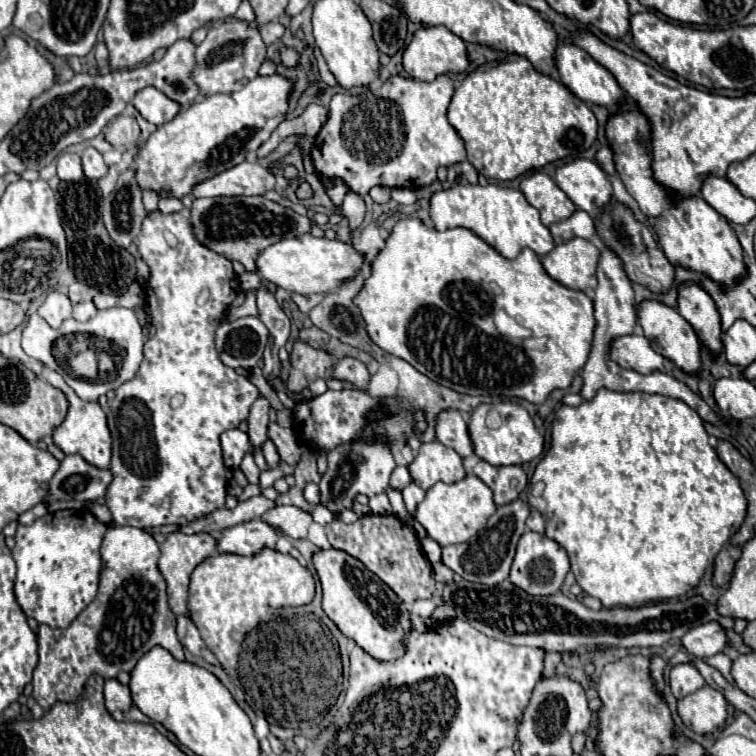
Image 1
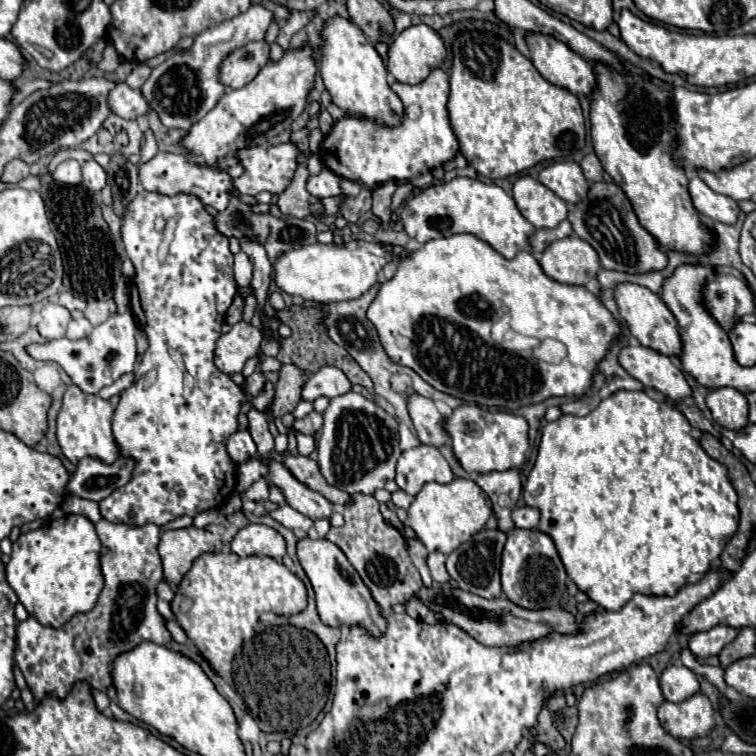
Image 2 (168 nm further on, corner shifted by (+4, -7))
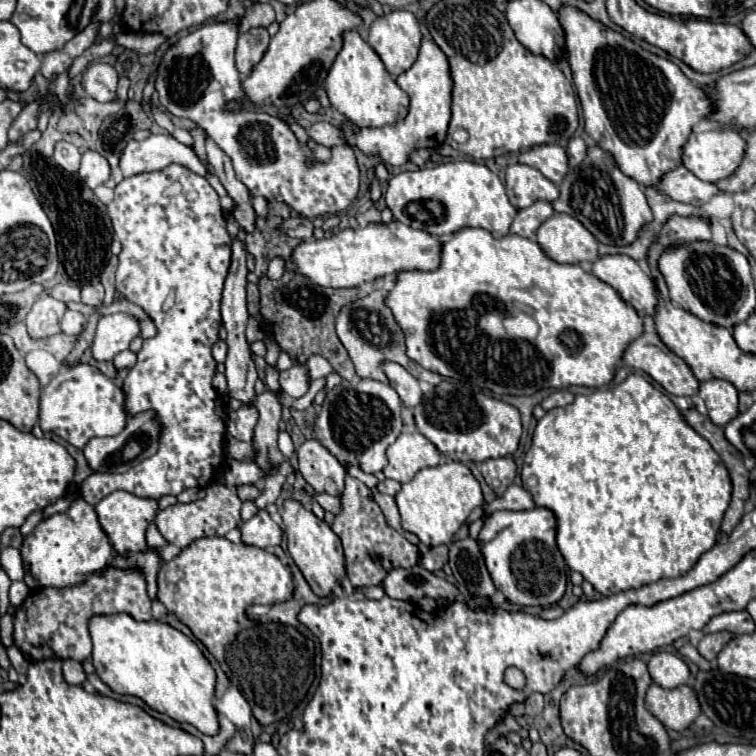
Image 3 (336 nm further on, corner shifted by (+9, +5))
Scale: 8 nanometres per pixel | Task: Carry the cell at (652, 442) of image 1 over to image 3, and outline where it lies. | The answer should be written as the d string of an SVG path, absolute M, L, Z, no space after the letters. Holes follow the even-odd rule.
M630 374L624 382L620 382L614 388L602 388L602 390L594 390L592 394L576 396L576 400L564 408L548 410L544 418L540 418L536 424L536 434L532 436L532 446L522 466L522 482L524 488L532 494L536 506L548 508L556 514L556 544L570 570L580 572L584 580L588 580L594 586L594 590L598 590L602 596L612 596L622 590L640 588L640 584L650 584L660 578L676 578L686 574L698 562L698 558L716 544L720 522L732 498L732 482L728 470L724 468L720 456L714 452L710 442L686 424L680 410L666 394L662 394L658 388L654 388L646 378L638 374Z

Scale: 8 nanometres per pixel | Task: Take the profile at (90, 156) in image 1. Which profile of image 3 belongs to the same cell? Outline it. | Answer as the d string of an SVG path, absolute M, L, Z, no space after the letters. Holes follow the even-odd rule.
M88 150L82 154L82 164L80 164L80 176L86 186L92 186L92 190L100 184L104 184L110 178L110 166L104 156L100 156L94 150Z

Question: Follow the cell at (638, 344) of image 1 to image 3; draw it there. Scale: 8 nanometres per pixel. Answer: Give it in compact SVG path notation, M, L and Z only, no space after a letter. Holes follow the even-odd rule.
M644 332L640 338L630 342L622 362L630 368L646 372L670 394L698 394L698 380L694 378L688 364L668 350L656 332Z

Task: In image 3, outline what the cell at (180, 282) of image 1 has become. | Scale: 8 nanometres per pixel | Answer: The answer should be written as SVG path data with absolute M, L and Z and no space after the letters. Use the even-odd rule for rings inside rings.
M170 164L158 172L144 172L124 178L116 186L116 196L108 204L112 228L122 244L120 264L116 270L116 288L120 296L140 306L154 322L156 336L144 340L138 352L138 362L124 380L126 412L136 416L140 412L154 412L156 422L162 424L160 448L148 460L142 460L124 474L92 474L80 486L80 496L96 506L102 498L116 490L130 492L140 498L160 500L162 496L178 496L188 488L206 488L220 480L224 472L224 436L226 436L226 404L214 390L212 378L216 374L216 360L212 346L218 340L220 326L220 298L224 280L228 276L228 260L232 258L232 238L226 232L226 220L218 202L218 194L210 182L188 168ZM174 294L174 304L164 306L166 298Z

